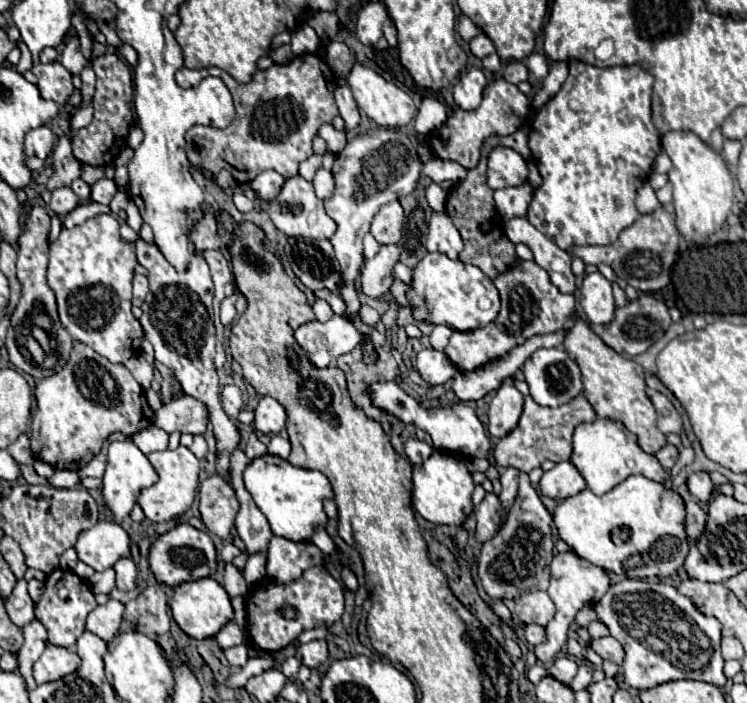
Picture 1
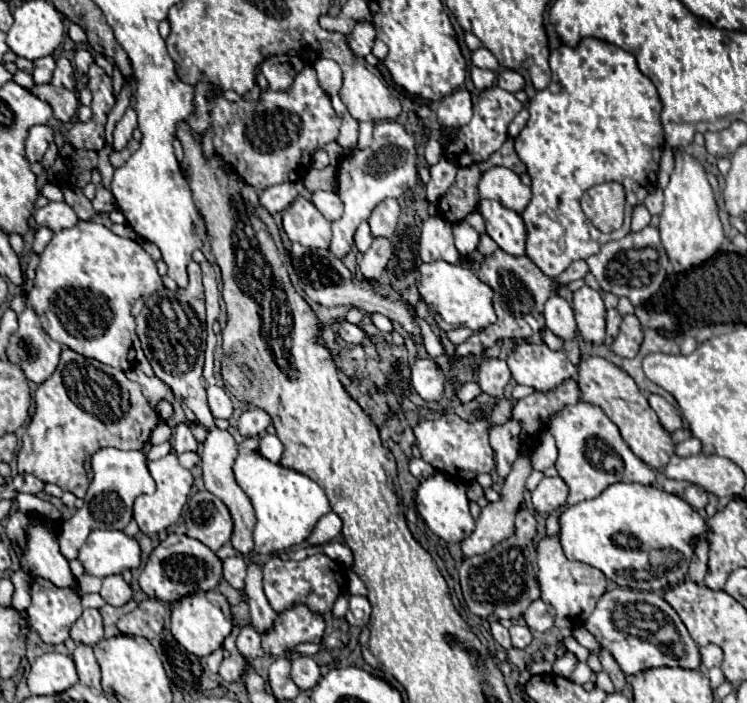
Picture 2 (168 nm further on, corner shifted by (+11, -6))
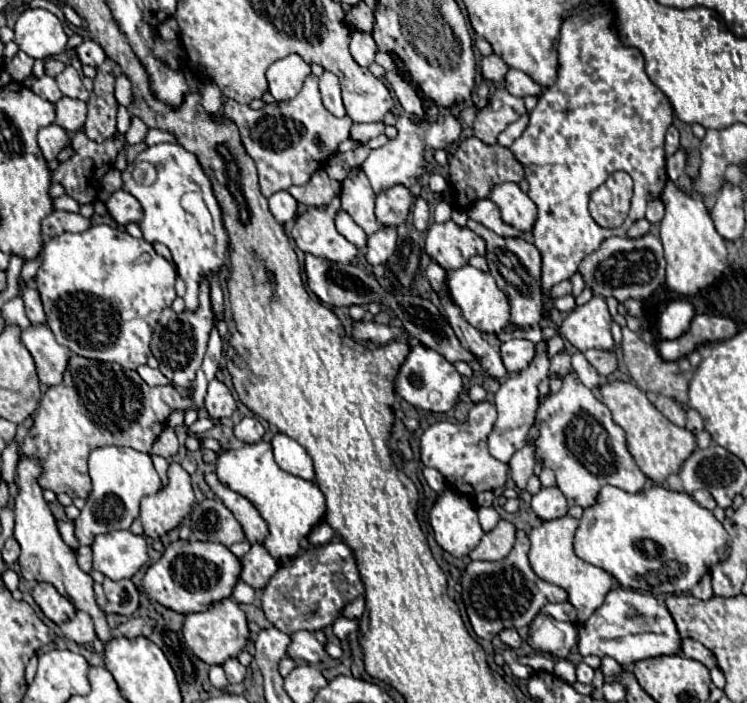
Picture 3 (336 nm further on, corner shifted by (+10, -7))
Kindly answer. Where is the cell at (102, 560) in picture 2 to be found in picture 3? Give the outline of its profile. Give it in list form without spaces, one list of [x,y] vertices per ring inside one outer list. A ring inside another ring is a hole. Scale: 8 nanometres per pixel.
[[[111,531],[97,535],[91,549],[93,569],[101,571],[113,581],[131,579],[149,559],[145,539],[141,535],[133,535],[131,531]]]

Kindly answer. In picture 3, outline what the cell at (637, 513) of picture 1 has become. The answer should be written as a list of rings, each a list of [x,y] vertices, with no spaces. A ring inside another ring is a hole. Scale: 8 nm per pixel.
[[[605,485],[597,501],[583,511],[575,531],[575,555],[611,573],[623,587],[659,593],[689,591],[715,563],[727,559],[731,539],[711,511],[699,507],[691,495],[659,485],[641,493],[625,493]]]

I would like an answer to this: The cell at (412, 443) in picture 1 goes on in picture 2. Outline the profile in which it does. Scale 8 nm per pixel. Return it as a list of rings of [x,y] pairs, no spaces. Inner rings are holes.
[[[412,458],[412,460],[410,460],[410,472],[412,472],[418,480],[424,480],[424,478],[430,478],[436,470],[434,470],[428,462],[424,462],[422,458]]]

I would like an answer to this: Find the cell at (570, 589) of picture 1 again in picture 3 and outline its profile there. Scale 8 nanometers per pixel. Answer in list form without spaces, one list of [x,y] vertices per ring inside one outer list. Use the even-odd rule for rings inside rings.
[[[559,517],[559,519],[553,519],[553,521],[543,521],[541,527],[535,527],[529,535],[529,539],[531,539],[529,561],[531,561],[533,571],[541,579],[565,589],[565,593],[569,595],[567,601],[577,609],[577,623],[581,625],[603,603],[605,595],[611,589],[613,577],[607,571],[579,559],[573,553],[573,533],[575,533],[577,525],[579,525],[579,519]]]

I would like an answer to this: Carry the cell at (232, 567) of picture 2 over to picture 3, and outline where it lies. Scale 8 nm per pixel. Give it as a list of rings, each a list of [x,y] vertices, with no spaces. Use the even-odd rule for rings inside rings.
[[[239,579],[237,581],[237,585],[235,585],[235,589],[233,589],[233,595],[231,595],[237,603],[253,603],[253,597],[255,597],[255,591],[243,581],[243,579]]]

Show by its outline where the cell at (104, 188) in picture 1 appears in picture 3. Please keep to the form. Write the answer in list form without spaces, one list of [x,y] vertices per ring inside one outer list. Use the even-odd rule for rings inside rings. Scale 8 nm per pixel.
[[[115,191],[115,193],[111,193],[109,199],[105,201],[105,205],[107,205],[107,211],[111,213],[111,217],[119,225],[139,223],[141,221],[141,205],[127,191]]]

